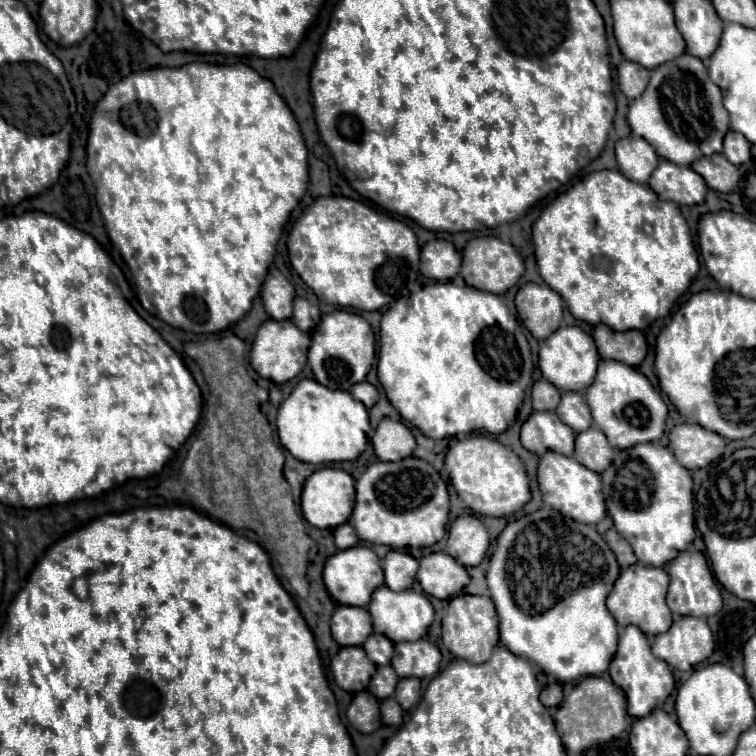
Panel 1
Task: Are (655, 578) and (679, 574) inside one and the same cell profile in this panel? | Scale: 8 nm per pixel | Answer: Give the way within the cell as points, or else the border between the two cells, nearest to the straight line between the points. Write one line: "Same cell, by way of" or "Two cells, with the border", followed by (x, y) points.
Two cells, with the border (665, 567), (666, 572), (670, 577), (666, 602), (668, 608), (670, 608), (671, 613), (673, 613), (674, 616)

